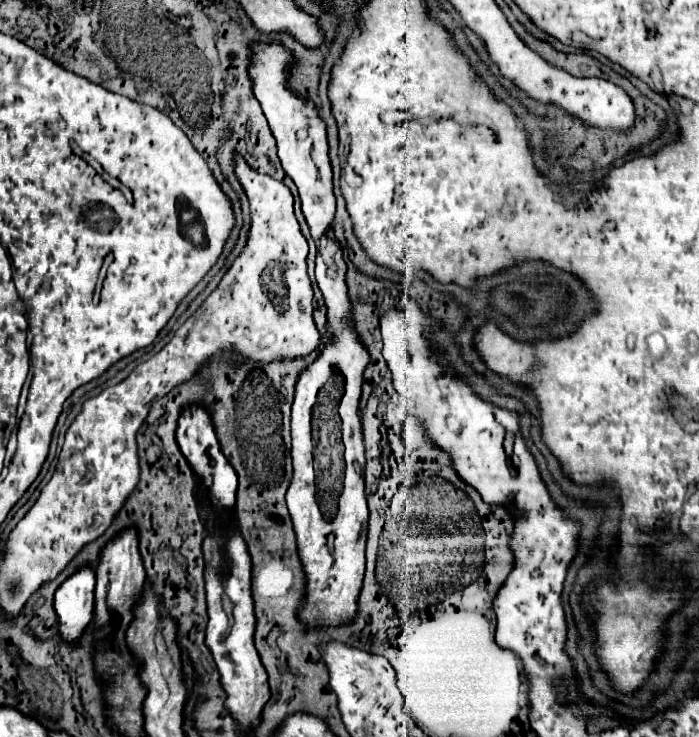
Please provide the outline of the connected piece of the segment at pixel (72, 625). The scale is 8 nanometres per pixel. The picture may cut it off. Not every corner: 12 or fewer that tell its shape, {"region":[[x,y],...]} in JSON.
{"region":[[94,570],[56,592],[64,642],[76,646],[94,616]]}

